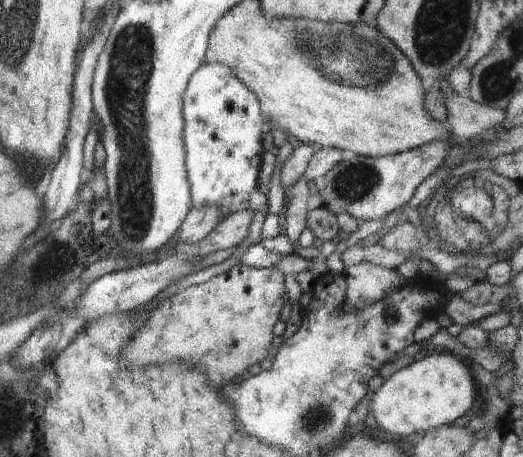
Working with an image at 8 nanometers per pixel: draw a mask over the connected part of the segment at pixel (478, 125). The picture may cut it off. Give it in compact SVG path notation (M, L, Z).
M455 92L444 98L447 112L447 124L452 138L458 145L480 136L488 128L496 128L504 118L506 111L491 106L482 106L474 102L469 95L461 96Z

